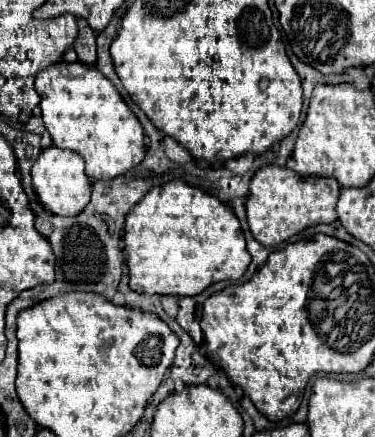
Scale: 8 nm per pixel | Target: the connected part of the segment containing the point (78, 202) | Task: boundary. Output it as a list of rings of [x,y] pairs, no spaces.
[[[54,145],[44,149],[36,159],[32,167],[32,187],[44,209],[62,217],[74,217],[82,213],[82,209],[86,209],[86,205],[90,203],[92,193],[92,181],[84,173],[84,159],[74,151],[58,149]]]

